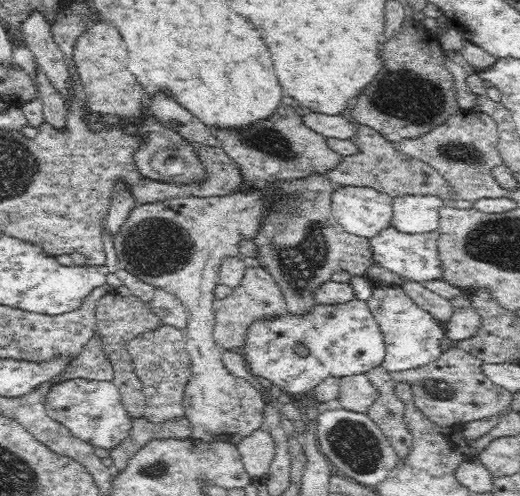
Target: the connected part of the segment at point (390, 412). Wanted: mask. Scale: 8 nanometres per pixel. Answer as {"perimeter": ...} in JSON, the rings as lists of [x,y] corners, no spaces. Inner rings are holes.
{"perimeter":[[[382,366],[369,368],[366,375],[379,391],[379,396],[371,406],[367,406],[365,413],[383,431],[402,460],[413,447],[413,435],[404,419],[404,404],[396,393],[396,381]]]}

